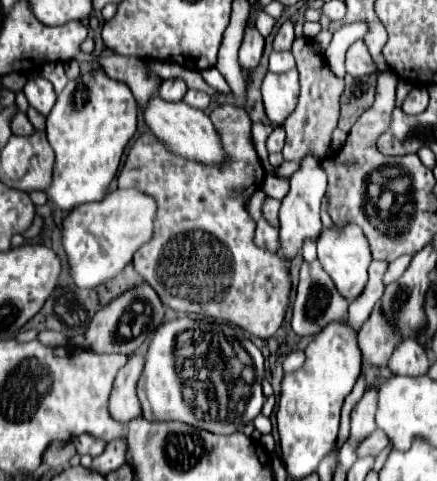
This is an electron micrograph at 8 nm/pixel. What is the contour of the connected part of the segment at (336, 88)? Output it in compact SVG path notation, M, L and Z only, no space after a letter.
M306 36L296 38L292 46L292 54L296 58L298 74L300 74L300 98L298 98L296 110L284 122L286 144L282 154L284 154L284 160L302 160L310 152L324 158L326 148L330 144L332 130L336 128L336 122L338 122L340 96L344 92L344 78L338 78L332 74L324 56L316 50L314 42Z

